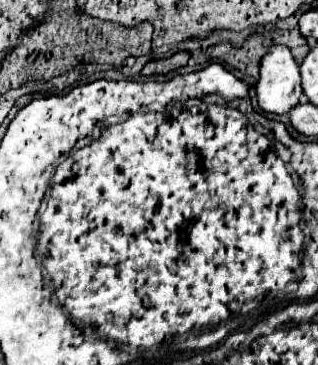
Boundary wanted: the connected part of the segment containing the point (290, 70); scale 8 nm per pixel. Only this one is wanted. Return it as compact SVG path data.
M274 45L260 65L258 105L270 115L288 115L302 99L300 69L288 47Z

